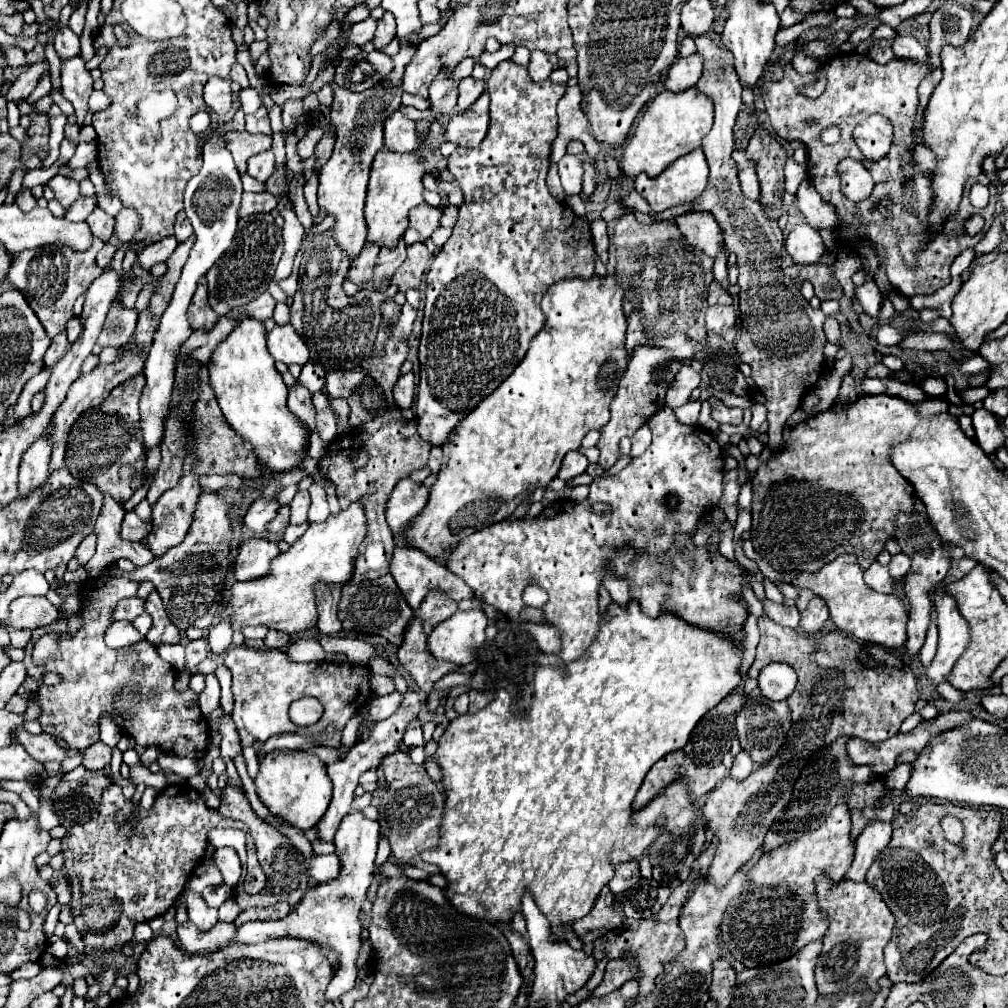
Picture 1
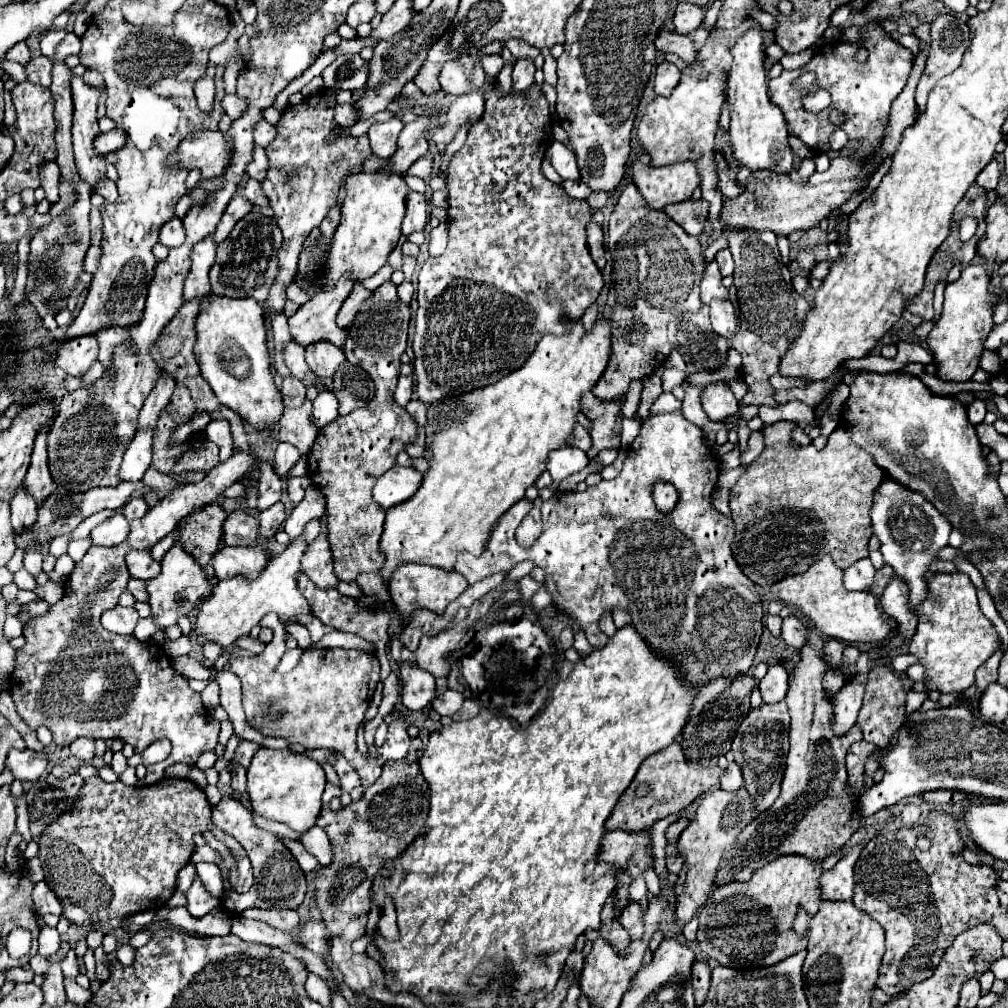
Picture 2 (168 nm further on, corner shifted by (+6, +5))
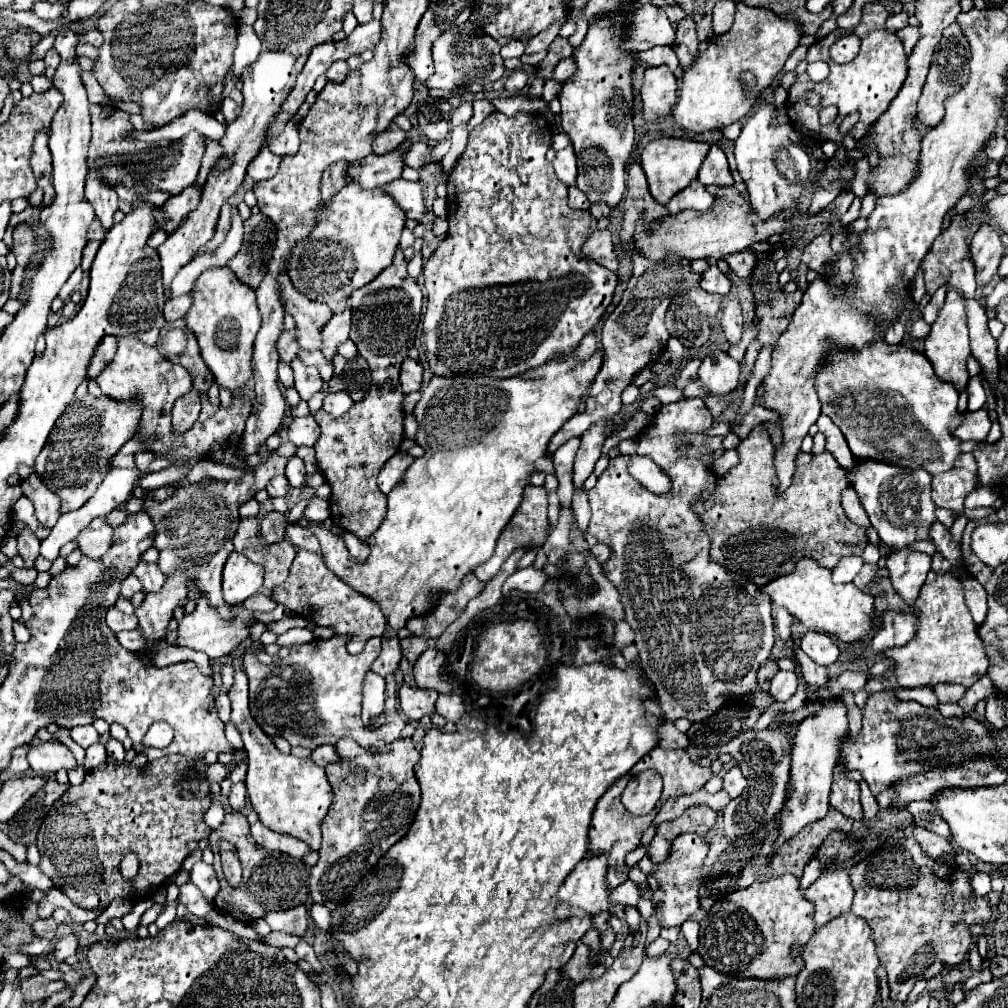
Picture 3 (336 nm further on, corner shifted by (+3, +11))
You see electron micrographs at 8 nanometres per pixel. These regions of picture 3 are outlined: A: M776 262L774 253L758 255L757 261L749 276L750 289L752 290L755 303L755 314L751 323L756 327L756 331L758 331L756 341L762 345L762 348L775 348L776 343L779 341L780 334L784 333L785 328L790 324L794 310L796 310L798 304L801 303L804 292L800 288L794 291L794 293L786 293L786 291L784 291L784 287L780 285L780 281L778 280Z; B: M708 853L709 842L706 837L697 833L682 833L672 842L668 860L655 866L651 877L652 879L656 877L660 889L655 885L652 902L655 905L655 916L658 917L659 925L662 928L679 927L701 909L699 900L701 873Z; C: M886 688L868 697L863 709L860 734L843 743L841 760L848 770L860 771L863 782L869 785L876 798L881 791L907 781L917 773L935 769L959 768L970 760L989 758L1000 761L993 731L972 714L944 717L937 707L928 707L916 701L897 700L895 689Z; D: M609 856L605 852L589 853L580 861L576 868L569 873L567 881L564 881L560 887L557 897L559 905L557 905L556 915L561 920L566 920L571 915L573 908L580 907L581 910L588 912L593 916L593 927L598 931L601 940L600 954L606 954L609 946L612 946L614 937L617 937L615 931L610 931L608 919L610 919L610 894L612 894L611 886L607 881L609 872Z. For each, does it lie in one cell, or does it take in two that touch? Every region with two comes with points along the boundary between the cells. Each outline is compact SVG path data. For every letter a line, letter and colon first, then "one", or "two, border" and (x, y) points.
A: one
B: one
C: one
D: one

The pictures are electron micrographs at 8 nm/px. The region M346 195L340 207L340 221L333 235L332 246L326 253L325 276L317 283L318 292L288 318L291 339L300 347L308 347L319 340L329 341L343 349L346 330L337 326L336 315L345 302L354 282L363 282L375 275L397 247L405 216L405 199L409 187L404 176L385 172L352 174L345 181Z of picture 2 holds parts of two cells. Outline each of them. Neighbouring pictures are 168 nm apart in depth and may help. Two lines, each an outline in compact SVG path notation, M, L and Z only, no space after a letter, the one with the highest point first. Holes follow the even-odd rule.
M385 172L352 174L345 181L346 195L340 207L340 221L326 253L325 276L317 283L318 291L332 291L339 278L350 276L363 282L375 275L397 247L405 216L405 199L409 187L404 176Z
M348 275L342 276L338 280L336 288L332 289L332 291L318 291L310 298L309 302L305 302L302 307L299 307L298 311L288 318L292 341L300 347L306 348L312 343L316 343L316 341L326 340L342 350L347 333L346 330L337 326L336 315L341 305L345 302L346 297L349 296L349 292L353 290L353 286L354 280L352 277Z

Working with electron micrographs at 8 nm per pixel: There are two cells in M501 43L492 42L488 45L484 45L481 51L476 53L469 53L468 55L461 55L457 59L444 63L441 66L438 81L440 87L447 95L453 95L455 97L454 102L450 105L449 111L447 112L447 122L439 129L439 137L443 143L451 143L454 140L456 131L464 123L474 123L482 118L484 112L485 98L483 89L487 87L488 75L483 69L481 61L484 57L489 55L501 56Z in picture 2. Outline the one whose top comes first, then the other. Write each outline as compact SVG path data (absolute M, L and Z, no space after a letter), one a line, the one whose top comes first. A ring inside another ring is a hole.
M499 42L488 43L479 53L461 55L457 59L444 63L438 77L441 89L455 98L465 93L485 89L488 85L485 84L485 81L488 82L488 75L481 61L489 55L501 56L501 48Z
M477 90L457 96L447 112L447 122L439 129L443 143L451 143L456 131L464 123L474 123L482 118L485 98L483 90Z

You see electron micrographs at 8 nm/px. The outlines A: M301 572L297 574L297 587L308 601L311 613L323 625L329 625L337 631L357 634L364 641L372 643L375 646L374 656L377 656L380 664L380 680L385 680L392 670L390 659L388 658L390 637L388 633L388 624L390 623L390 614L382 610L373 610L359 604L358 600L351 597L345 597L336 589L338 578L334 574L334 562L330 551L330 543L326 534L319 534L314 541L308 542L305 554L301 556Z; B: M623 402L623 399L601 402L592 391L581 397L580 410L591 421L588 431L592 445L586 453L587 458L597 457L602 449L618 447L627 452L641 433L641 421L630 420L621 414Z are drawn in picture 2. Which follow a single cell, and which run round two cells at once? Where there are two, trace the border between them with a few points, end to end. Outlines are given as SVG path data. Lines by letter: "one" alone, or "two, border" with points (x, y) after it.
A: two, border (301, 572), (318, 587), (335, 587)
B: two, border (622, 415), (619, 425), (621, 428), (619, 447)

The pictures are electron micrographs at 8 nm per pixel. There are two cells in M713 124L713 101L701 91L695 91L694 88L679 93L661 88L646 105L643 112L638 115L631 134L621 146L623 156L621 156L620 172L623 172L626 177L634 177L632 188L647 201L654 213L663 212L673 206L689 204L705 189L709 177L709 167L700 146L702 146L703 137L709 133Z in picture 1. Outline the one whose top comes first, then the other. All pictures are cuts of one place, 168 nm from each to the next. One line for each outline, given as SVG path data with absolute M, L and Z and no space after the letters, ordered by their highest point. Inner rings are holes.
M661 88L638 115L635 126L621 148L621 171L626 177L644 173L648 178L662 175L681 156L702 146L702 140L714 124L713 101L694 88L671 92Z
M699 147L675 160L660 176L648 178L644 173L638 174L634 177L632 188L647 201L654 213L660 213L667 208L683 206L695 200L705 189L708 177L709 167L703 149Z

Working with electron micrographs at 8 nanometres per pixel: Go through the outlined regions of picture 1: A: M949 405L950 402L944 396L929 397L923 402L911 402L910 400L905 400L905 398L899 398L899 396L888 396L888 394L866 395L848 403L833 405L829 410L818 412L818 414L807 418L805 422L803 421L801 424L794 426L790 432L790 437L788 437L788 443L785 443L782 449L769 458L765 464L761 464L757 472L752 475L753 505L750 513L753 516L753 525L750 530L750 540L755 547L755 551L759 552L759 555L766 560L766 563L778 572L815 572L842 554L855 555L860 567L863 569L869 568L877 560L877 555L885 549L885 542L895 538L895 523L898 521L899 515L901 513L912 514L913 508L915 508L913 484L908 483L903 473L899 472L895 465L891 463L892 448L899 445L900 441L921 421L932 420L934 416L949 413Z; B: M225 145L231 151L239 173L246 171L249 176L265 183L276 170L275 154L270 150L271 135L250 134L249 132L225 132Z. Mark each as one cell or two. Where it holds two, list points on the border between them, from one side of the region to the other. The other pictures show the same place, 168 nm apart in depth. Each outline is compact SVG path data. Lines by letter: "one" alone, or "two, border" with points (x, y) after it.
A: one
B: two, border (269, 149), (252, 155), (246, 161), (246, 170)

